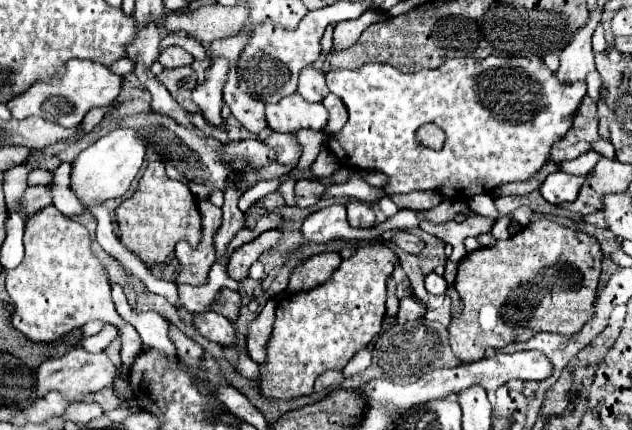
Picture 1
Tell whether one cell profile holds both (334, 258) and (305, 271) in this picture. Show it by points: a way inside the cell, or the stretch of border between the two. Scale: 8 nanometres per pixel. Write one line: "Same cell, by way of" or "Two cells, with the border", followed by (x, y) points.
Same cell, by way of (319, 264)

